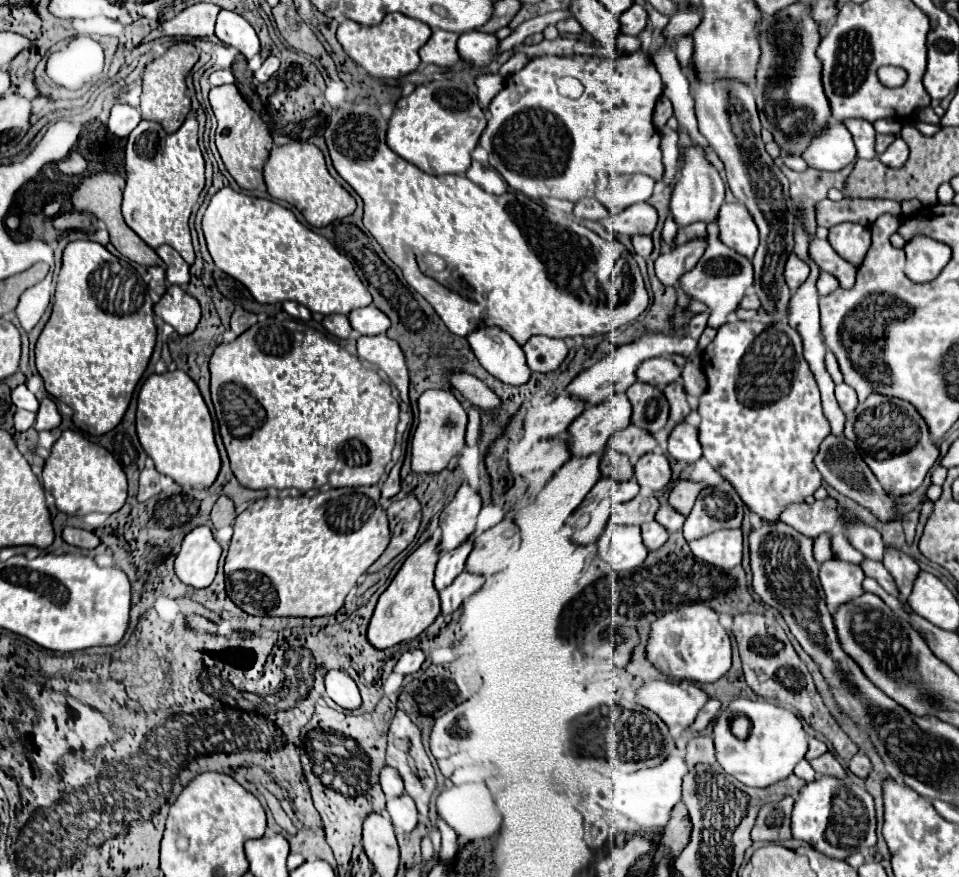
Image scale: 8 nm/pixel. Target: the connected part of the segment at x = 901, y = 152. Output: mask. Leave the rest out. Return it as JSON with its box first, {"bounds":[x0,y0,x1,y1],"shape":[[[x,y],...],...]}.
{"bounds":[878,136,908,168],"shape":[[[898,136],[898,138],[888,146],[888,150],[886,150],[884,154],[880,154],[878,158],[880,158],[880,162],[882,162],[884,166],[888,166],[888,168],[902,168],[902,166],[906,164],[906,160],[908,160],[908,144]]]}

